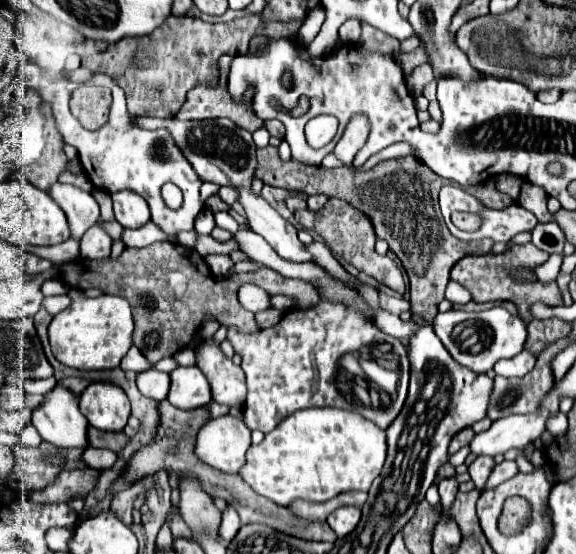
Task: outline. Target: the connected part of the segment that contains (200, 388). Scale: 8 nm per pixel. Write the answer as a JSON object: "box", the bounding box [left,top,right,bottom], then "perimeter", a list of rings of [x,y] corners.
{"box":[168,366,212,410],"perimeter":[[[180,366],[174,372],[170,372],[170,378],[172,378],[172,386],[168,392],[168,400],[176,408],[194,410],[206,406],[212,400],[208,380],[198,366],[192,368]]]}

